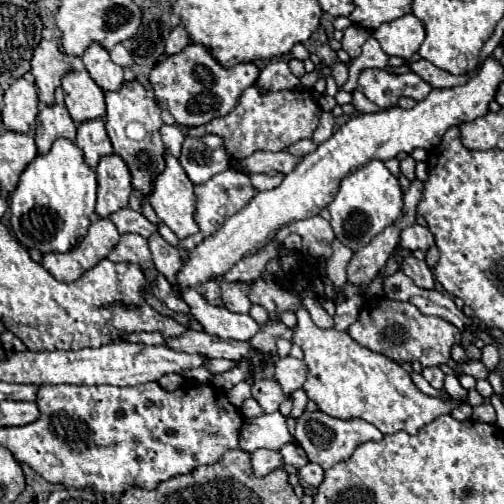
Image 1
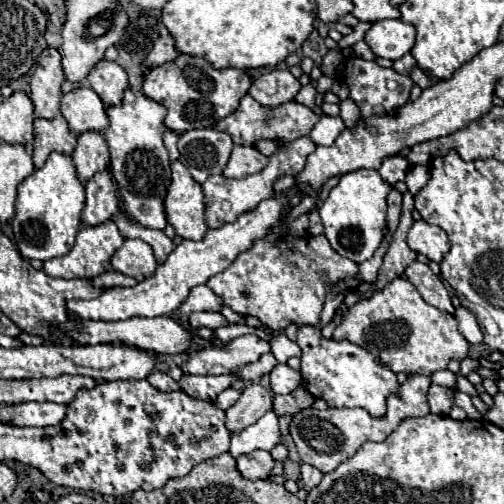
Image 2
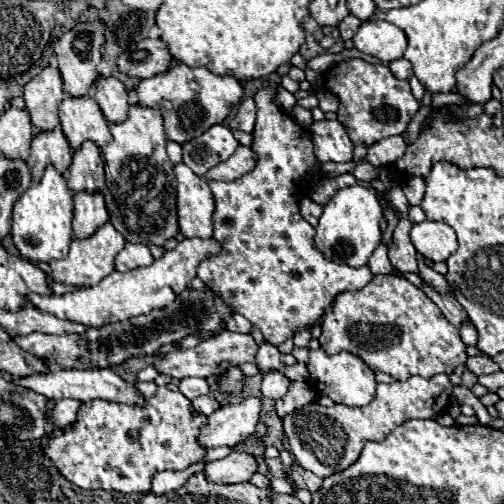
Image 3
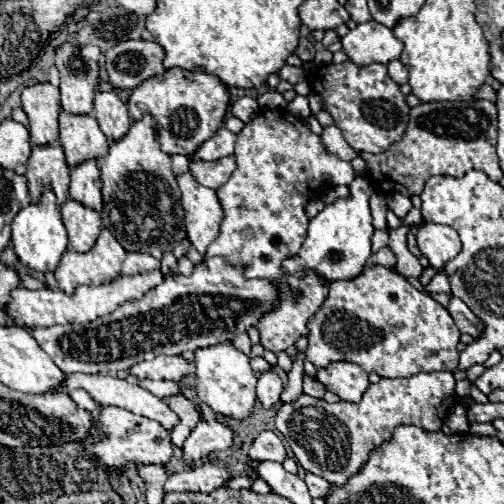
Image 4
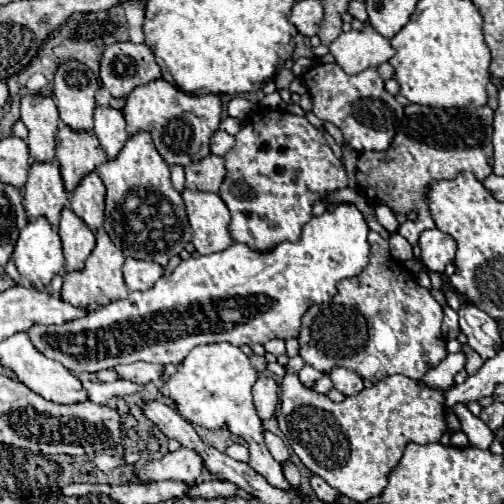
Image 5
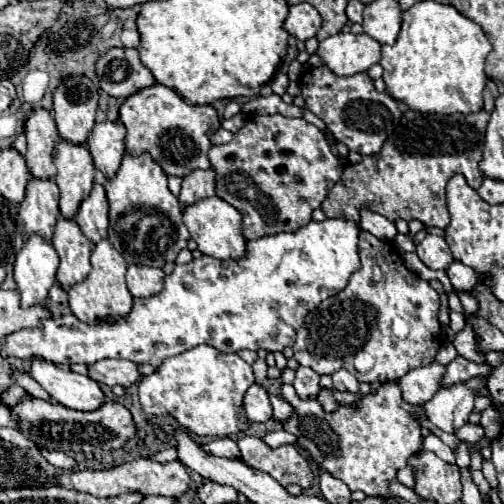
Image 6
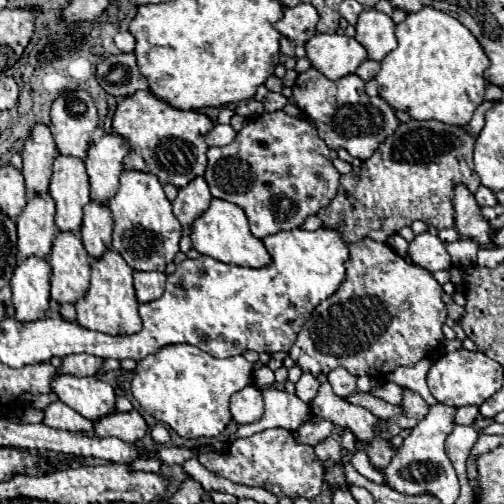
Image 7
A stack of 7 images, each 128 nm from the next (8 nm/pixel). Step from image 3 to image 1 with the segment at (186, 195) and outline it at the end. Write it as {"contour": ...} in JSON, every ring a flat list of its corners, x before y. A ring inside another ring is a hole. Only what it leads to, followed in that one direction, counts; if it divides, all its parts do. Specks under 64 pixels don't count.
{"contour":[[166,154,164,162,166,168,156,176,146,200,150,202,158,218,178,238,186,238,198,232,198,226,194,222,194,184,182,170,178,158]]}

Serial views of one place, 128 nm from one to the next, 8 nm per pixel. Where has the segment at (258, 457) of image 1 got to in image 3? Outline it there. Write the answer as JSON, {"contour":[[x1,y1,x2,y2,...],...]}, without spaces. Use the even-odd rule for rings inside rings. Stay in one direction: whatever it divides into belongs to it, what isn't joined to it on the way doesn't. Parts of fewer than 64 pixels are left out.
{"contour":[[234,450,230,456,208,462,206,464,206,476,208,480,216,484,236,484,236,482,248,482,252,474,258,472,258,462,252,454]]}

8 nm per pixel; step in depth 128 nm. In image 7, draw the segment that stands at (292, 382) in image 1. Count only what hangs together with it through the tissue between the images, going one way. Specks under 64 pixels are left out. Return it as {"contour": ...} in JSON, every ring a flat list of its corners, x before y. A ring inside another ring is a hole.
{"contour":[[248,386,232,396,232,420,238,424,252,424,264,416,264,400,256,386]]}

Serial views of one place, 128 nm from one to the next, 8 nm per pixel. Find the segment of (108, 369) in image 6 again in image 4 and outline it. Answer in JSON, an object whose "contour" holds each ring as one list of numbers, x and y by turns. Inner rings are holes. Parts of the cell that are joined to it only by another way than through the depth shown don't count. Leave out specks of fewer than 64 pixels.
{"contour":[[158,356,150,362,140,362,132,366,132,374,140,380,180,380,184,376,194,376,194,360,186,360,184,356]]}

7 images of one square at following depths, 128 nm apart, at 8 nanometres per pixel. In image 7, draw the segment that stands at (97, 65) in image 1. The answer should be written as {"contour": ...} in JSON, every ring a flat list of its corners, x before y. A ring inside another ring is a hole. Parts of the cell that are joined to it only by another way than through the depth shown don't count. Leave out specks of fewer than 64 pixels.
{"contour":[[102,134,88,148,86,170,90,176,90,196,108,202,118,192,122,160,128,154,128,140,118,134]]}

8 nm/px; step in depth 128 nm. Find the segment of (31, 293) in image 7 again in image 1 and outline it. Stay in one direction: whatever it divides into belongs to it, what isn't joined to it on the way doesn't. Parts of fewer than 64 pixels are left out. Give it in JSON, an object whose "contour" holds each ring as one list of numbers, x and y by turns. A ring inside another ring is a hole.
{"contour":[[56,138,48,154,38,154,22,172,18,188,10,194,10,224,14,236,24,248,38,248,40,252,68,252,88,234,92,216,96,212,98,178,96,172,86,164,84,152,68,138]]}

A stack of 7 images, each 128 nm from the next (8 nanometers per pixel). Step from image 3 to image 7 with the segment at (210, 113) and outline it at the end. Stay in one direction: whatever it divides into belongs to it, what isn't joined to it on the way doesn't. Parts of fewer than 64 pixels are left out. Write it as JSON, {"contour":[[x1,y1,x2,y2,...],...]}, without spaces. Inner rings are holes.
{"contour":[[152,90,136,92,124,98,112,120,112,128,118,136,130,142,130,152,124,158,124,168,152,172,162,184,170,182,182,188,206,170,206,140,204,136,214,128,214,122,196,110,178,110,168,102,156,98]]}

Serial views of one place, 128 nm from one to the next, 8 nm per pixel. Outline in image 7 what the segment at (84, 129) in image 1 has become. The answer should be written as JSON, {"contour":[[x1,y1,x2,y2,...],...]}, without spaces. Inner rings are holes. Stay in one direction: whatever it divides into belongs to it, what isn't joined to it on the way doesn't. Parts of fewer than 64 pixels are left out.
{"contour":[[90,202,84,206,84,218,80,226,80,236,86,252,90,256,102,256,112,242,112,212,106,204]]}

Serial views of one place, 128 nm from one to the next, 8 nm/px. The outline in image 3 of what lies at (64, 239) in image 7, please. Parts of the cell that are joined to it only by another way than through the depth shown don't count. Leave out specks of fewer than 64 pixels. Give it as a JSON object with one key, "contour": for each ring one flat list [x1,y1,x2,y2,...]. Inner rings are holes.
{"contour":[[76,192,74,194,74,220,72,230,76,238,92,236,102,224,108,222,108,210,102,192]]}

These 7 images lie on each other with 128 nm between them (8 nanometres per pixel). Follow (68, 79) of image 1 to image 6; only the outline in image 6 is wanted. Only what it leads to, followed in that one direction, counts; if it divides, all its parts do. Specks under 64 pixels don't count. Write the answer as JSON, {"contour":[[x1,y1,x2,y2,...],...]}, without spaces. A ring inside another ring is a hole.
{"contour":[[62,138,54,148,54,164,58,168,56,184,60,188,60,214,72,218,80,200,88,196,94,184,96,166,86,144,72,144]]}

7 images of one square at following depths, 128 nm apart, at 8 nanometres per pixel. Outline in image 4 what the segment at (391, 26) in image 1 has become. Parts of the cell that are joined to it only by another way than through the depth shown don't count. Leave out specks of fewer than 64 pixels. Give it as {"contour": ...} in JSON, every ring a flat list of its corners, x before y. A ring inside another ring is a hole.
{"contour":[[374,20,358,24,342,38,342,50,356,64,388,64,400,56,402,48,404,44,394,36,394,32]]}

